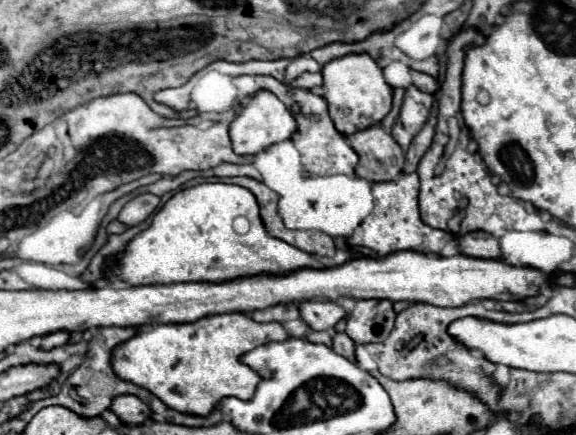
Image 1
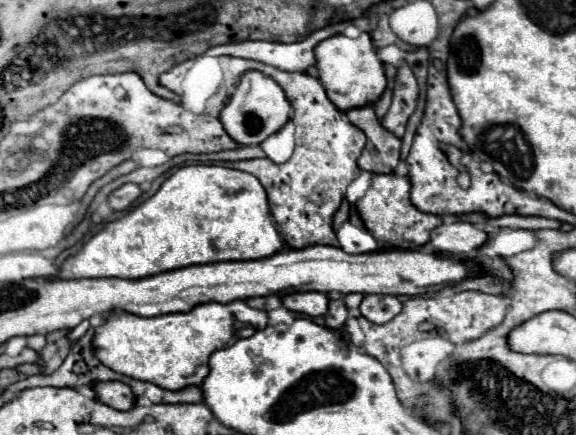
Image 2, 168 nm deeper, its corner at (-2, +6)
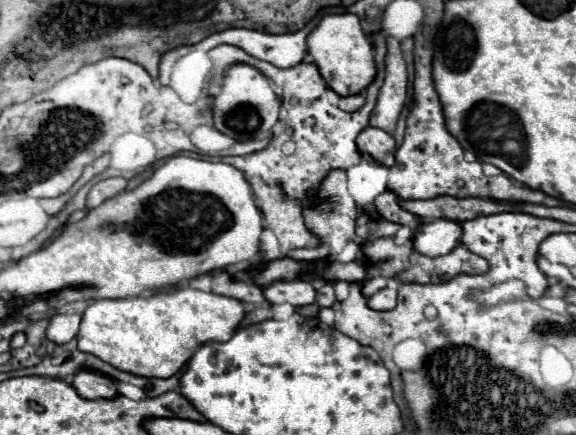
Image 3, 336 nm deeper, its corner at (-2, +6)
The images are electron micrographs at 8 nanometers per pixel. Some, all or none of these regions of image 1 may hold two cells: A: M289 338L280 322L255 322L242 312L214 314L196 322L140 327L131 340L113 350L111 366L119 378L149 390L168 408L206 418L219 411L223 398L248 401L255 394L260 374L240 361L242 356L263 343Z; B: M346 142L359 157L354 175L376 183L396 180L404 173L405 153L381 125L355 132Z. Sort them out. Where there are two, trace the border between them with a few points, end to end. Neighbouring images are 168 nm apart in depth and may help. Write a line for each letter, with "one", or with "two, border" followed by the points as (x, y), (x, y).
A: one
B: one

